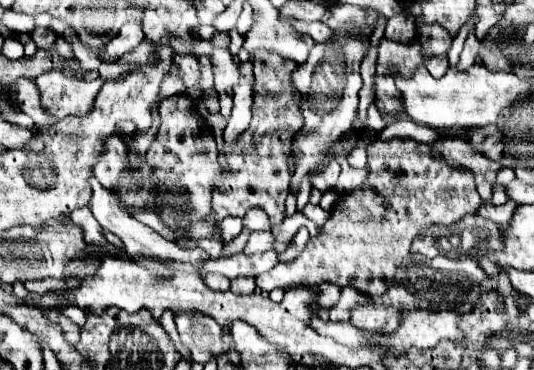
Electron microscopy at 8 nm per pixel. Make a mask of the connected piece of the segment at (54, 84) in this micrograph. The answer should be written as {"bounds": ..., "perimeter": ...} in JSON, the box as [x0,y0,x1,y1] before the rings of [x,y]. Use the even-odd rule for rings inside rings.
{"bounds":[36,70,102,120],"perimeter":[[[50,70],[36,78],[36,86],[42,92],[42,104],[56,116],[56,120],[62,120],[70,114],[88,114],[102,82],[74,82],[74,78],[68,78],[62,70]]]}

